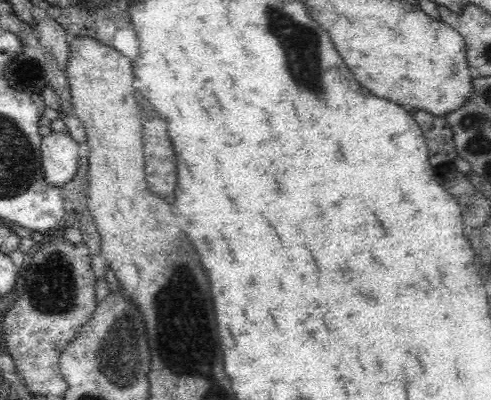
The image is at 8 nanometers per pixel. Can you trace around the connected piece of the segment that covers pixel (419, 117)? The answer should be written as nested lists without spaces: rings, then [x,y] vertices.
[[[414,110],[414,120],[425,136],[429,150],[429,163],[433,168],[450,163],[452,158],[456,158],[452,129],[444,118],[430,115],[423,110]]]

